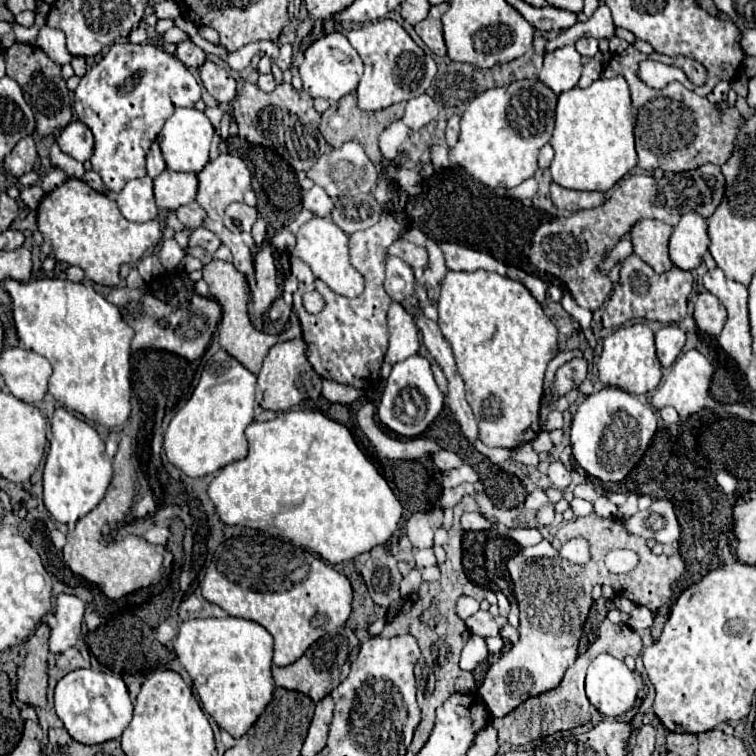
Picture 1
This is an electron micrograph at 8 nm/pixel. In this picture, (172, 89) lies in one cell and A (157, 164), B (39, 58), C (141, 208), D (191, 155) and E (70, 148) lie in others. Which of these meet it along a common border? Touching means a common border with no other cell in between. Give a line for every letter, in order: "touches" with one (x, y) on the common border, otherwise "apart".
A: touches (145, 157)
B: touches (72, 106)
C: touches (132, 179)
D: touches (171, 115)
E: touches (91, 133)

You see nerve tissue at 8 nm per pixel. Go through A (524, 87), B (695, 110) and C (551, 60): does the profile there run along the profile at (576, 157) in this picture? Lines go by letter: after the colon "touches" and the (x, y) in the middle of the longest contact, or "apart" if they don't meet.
A: touches (554, 119)
B: touches (633, 111)
C: touches (566, 91)

